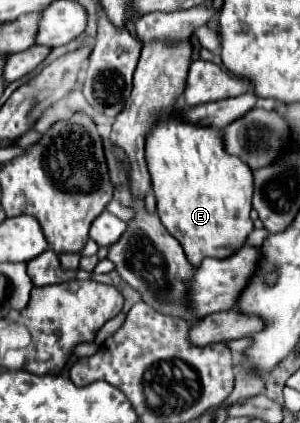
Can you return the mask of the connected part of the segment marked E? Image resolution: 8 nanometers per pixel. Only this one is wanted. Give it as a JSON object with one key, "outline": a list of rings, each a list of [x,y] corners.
{"outline":[[[173,109],[169,115],[161,115],[157,117],[157,121],[153,123],[149,135],[147,135],[147,149],[145,149],[145,157],[147,157],[147,165],[149,165],[149,173],[151,173],[151,183],[153,183],[153,191],[157,197],[157,213],[161,223],[165,225],[165,229],[181,243],[187,259],[191,265],[197,265],[197,261],[201,261],[201,257],[229,257],[229,253],[233,253],[235,249],[239,249],[245,243],[245,237],[251,233],[253,223],[251,223],[251,195],[253,195],[253,173],[251,167],[237,155],[231,155],[225,151],[225,139],[223,139],[223,129],[217,127],[209,127],[209,125],[195,125],[189,121],[183,121],[183,111]]]}

